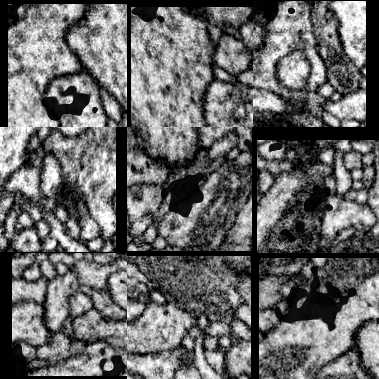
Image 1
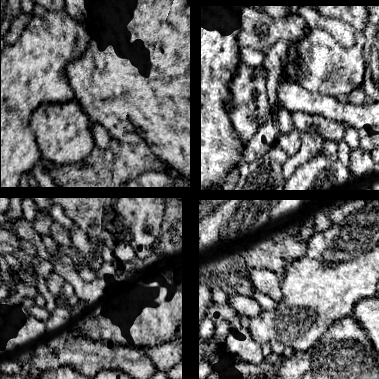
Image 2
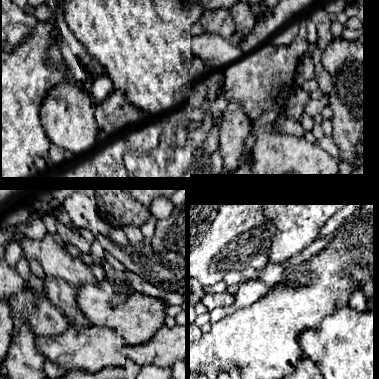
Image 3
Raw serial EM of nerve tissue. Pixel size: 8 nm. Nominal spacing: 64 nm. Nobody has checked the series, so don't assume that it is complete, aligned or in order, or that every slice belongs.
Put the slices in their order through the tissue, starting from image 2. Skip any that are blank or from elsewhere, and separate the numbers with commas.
2, 1, 3

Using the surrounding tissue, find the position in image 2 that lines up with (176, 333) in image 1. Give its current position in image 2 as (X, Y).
(165, 317)

